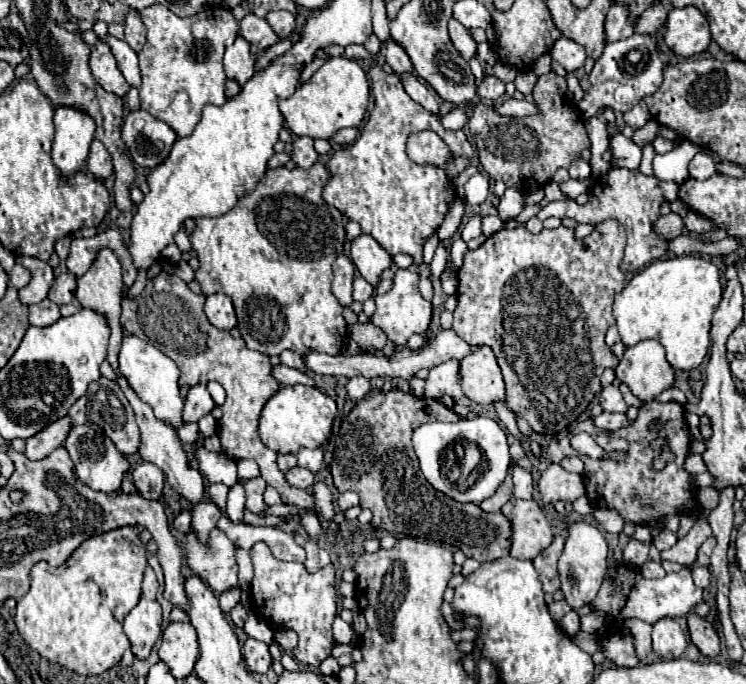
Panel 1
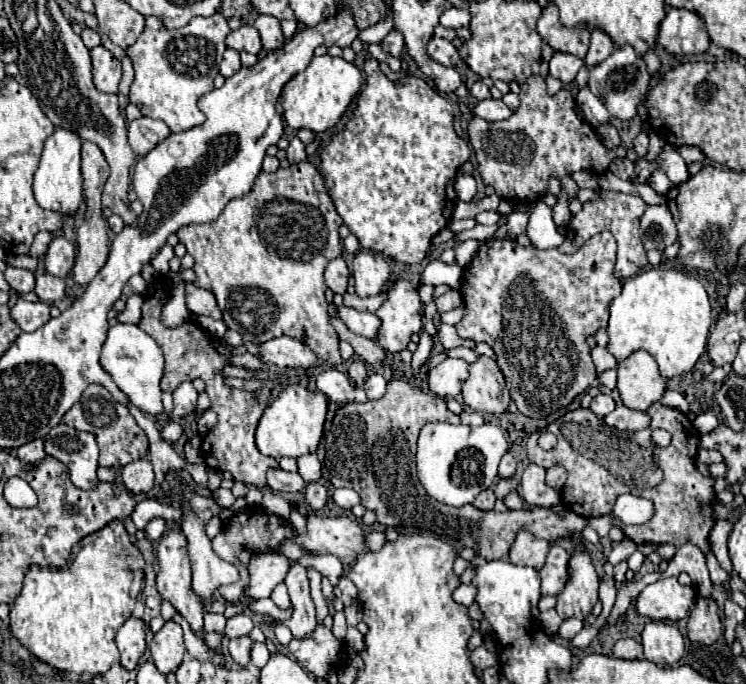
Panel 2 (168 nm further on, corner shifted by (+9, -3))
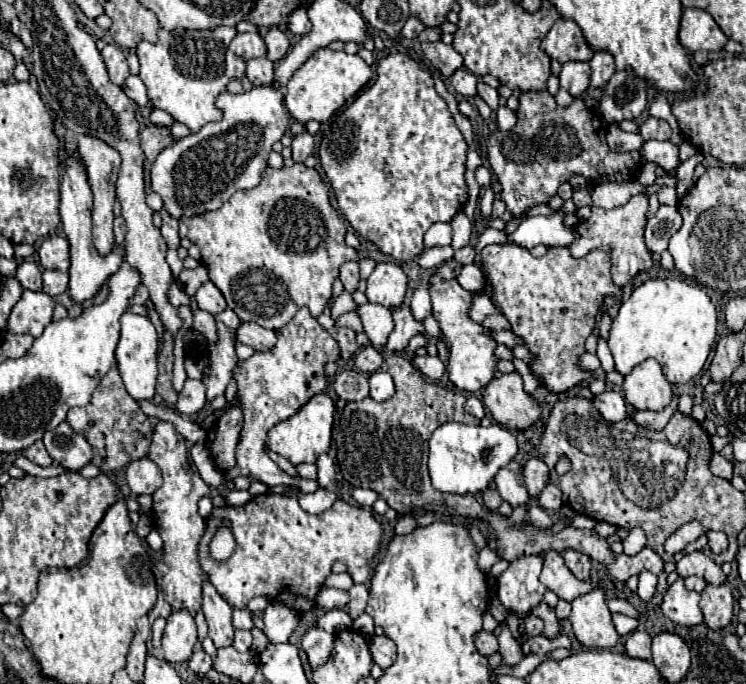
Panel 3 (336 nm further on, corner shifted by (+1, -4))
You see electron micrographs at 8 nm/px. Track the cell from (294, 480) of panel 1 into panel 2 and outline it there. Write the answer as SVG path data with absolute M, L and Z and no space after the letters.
M269 470L267 472L267 486L275 492L283 494L299 494L305 490L305 480L301 478L299 472L285 472L285 470Z

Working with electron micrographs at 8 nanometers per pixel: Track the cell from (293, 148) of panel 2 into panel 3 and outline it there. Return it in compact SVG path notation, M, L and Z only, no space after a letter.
M303 131L301 135L297 135L293 139L291 149L293 149L293 161L297 161L297 163L301 161L303 163L311 155L311 151L313 151L313 137L307 131Z

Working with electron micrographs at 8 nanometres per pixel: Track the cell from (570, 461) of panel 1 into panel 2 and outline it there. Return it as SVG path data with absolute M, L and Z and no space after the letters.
M561 464L547 470L547 486L561 490L565 484L565 468Z

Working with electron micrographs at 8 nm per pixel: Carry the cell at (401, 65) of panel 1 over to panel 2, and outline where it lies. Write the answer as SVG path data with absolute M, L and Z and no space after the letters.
M391 30L387 36L385 36L385 40L383 40L383 44L381 44L389 54L393 54L393 56L401 56L403 54L403 46L405 46L405 42L403 42L403 34L399 32L399 30Z

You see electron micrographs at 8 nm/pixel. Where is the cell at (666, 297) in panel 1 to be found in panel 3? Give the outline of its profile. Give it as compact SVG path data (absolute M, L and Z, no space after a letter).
M647 279L631 297L621 303L609 333L609 349L621 375L631 373L635 365L653 357L661 363L669 383L691 381L705 365L717 335L717 311L709 295L683 279Z

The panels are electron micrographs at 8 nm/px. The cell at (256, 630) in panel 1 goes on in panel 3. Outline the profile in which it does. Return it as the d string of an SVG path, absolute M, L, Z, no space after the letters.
M235 609L233 611L233 627L235 629L253 629L253 615L249 609Z

